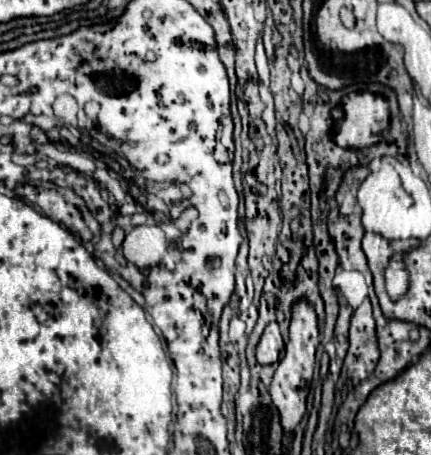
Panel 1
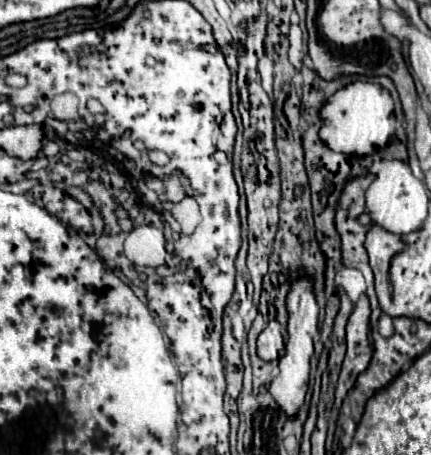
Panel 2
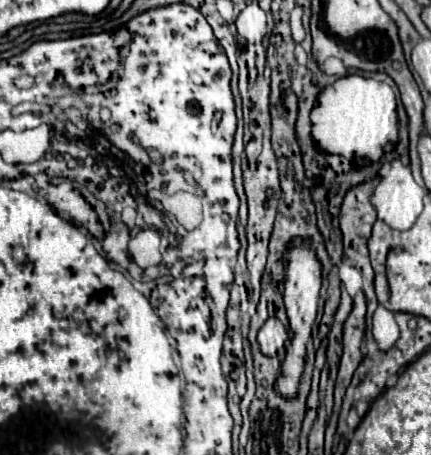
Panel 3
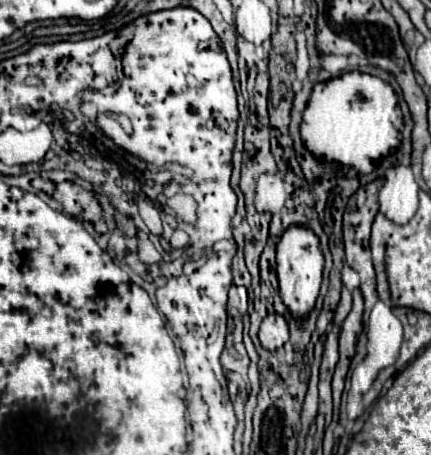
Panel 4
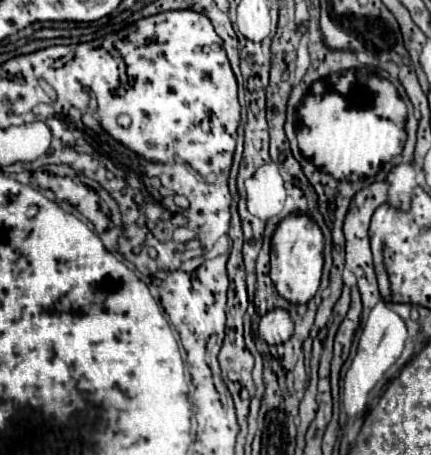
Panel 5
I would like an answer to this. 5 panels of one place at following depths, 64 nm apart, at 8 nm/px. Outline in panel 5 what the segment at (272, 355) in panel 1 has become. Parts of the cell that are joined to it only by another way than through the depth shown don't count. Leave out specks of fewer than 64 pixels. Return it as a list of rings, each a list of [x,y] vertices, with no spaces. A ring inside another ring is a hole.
[[[280,308],[264,314],[258,324],[258,336],[270,346],[284,344],[292,336],[292,330],[294,330],[294,326],[292,326],[288,312],[280,310]]]

